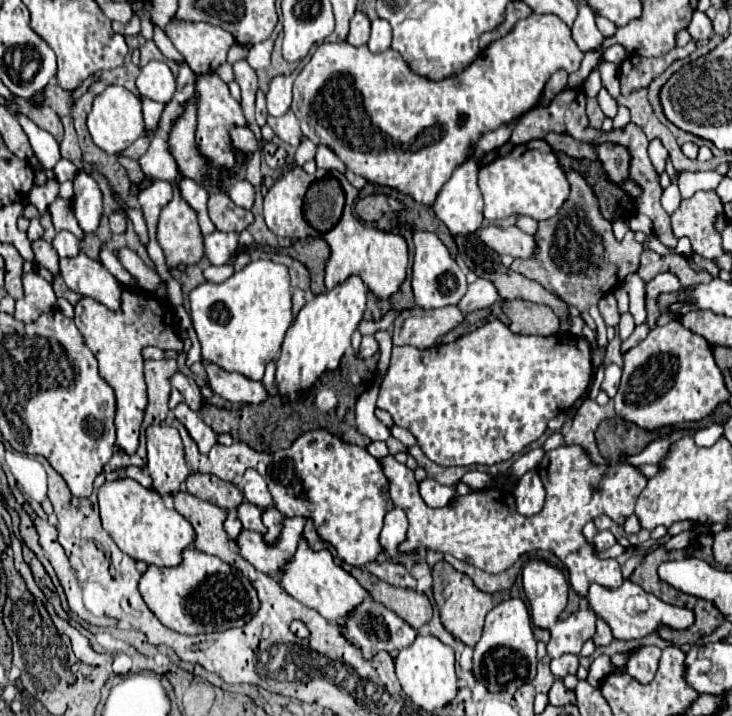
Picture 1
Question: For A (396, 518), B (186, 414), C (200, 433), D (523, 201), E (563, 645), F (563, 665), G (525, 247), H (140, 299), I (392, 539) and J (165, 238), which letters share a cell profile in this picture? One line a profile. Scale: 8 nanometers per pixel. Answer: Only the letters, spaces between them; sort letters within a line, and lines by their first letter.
A I
B C
D
E
F
G
H
J

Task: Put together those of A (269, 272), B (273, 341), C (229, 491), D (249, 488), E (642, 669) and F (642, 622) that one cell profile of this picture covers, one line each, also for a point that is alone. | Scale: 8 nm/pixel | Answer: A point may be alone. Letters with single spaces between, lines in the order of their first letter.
A B
C
D
E
F

